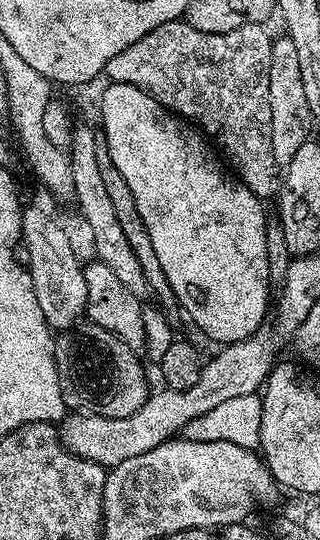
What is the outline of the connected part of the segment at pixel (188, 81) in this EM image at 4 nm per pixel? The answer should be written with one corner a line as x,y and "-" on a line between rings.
176,19
151,29
151,33
147,33
147,37
139,37
139,41
135,41
135,45
127,45
127,49
123,49
123,53
115,53
115,57
111,57
111,61
107,61
104,70
104,74
109,75
107,77
109,83
135,85
139,89
143,89
151,97
155,97
155,101
159,101
174,115
180,115
182,119
199,125
200,130
215,144
216,150
223,156
224,162
235,172
236,178
248,185
251,193
255,193
258,199
262,201
268,200
268,195
276,187
278,190
279,187
279,168
271,149
271,105
267,97
267,81
271,73
271,49
273,48
274,36
272,34
268,35
264,31
265,29
262,24
252,23
251,25
243,25
239,29
231,29
227,33
203,33
199,29
192,27
187,21

